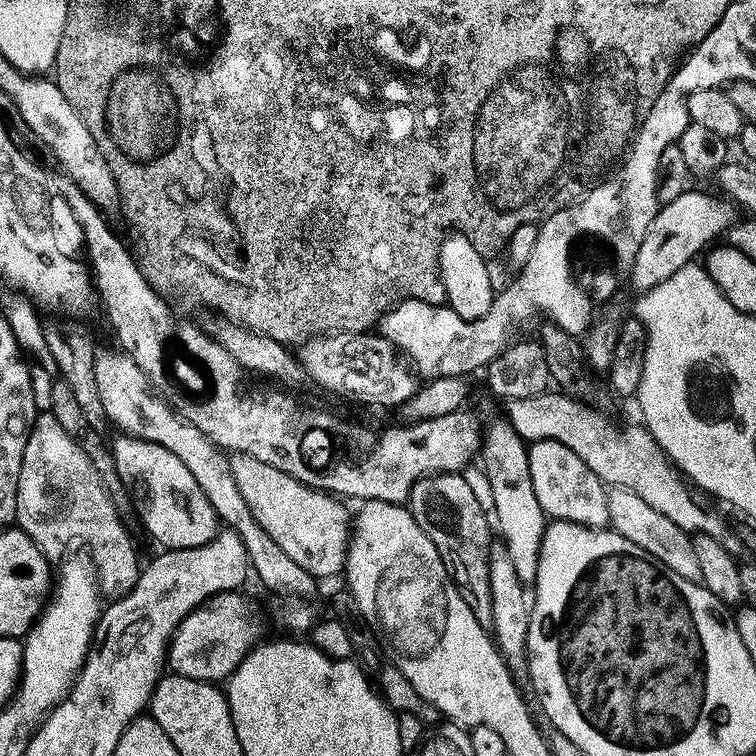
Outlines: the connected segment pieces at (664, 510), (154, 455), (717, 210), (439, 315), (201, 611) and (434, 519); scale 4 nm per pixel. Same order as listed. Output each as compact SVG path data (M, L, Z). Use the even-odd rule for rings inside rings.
M549 390L526 400L534 440L557 440L562 446L570 446L570 450L574 450L574 454L578 454L578 458L582 458L582 462L586 462L605 485L629 488L642 498L642 502L654 506L658 514L670 518L674 526L682 526L684 532L714 538L714 534L720 534L722 530L722 538L736 537L737 533L728 520L716 512L707 512L692 497L693 489L681 478L673 461L660 449L647 428L620 429L610 417L592 408L583 408L579 399L555 391Z
M117 435L117 440L111 441L110 449L116 463L117 474L125 481L144 480L148 487L148 509L144 512L144 524L148 532L161 545L161 549L180 549L201 547L211 542L218 533L218 517L216 507L211 502L194 502L192 516L186 508L186 496L172 494L168 482L164 482L164 452L167 450L154 441L141 440L132 435Z
M689 190L678 194L674 202L661 207L642 241L642 248L636 258L636 280L640 280L640 284L648 284L648 280L662 283L681 266L695 261L696 255L700 251L703 253L713 243L711 240L715 236L723 237L737 223L738 215L735 211L737 209L727 199L719 200L708 192Z
M401 300L380 321L378 332L385 340L396 345L421 377L437 380L439 376L467 377L468 372L474 371L475 368L487 369L494 356L504 350L505 341L476 342L478 328L477 323L462 318L453 308L427 304L424 300Z
M240 594L213 596L210 602L190 612L170 637L167 663L177 676L205 682L224 682L240 667L240 661L257 643L256 620Z
M442 472L435 476L424 476L412 488L410 511L418 522L418 526L422 526L422 530L430 538L430 542L434 542L442 562L448 565L453 580L471 597L472 613L482 622L491 621L492 597L488 594L488 562L490 559L488 543L491 542L492 536L494 540L494 532L493 529L492 532L488 529L489 513L482 506L478 506L478 498L474 498L470 486L466 486L463 475L455 472Z

